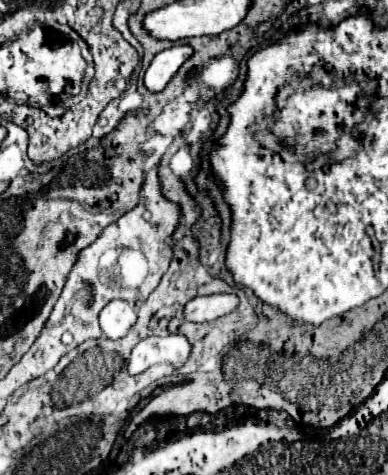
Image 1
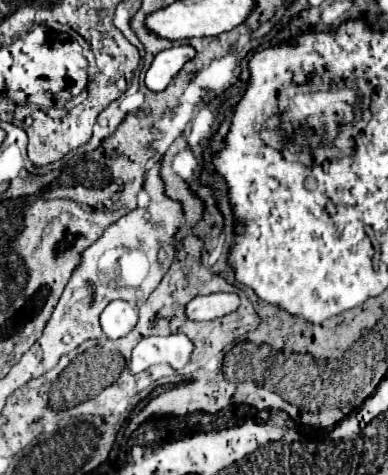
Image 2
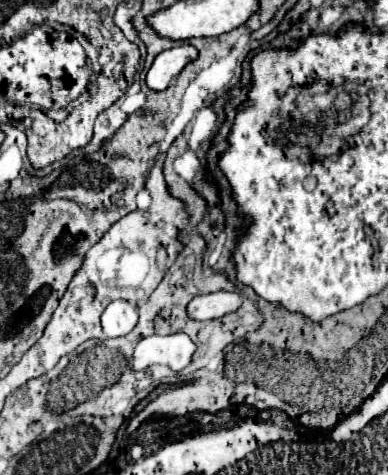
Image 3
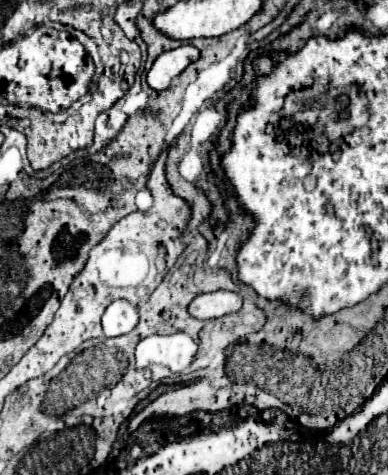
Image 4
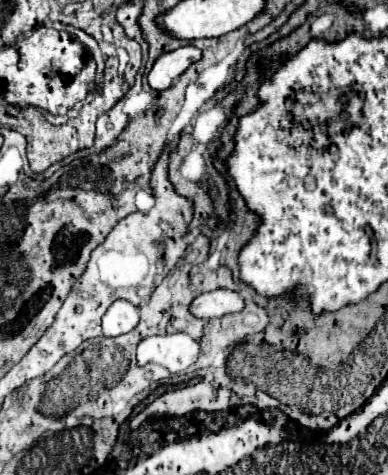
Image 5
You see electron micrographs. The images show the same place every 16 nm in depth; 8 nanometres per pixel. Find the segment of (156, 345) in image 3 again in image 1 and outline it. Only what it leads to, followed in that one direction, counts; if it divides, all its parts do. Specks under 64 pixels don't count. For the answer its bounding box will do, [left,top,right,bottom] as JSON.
[128,334,192,374]

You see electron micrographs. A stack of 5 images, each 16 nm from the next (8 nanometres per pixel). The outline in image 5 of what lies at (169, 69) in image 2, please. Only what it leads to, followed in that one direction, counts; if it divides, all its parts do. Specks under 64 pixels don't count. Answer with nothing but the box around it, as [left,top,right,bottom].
[148,46,202,90]

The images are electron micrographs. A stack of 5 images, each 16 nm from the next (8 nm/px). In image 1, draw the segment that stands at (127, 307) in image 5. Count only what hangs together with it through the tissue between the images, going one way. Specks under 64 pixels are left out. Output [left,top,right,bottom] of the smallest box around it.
[100,300,136,338]

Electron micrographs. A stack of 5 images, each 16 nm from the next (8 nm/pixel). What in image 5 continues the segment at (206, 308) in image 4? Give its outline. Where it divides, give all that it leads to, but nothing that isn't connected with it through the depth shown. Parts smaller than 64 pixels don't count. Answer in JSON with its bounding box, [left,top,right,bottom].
[190,288,244,318]

